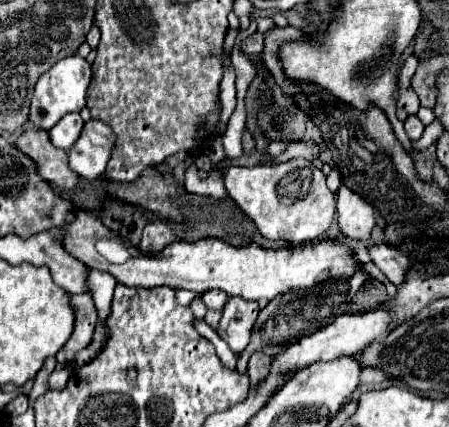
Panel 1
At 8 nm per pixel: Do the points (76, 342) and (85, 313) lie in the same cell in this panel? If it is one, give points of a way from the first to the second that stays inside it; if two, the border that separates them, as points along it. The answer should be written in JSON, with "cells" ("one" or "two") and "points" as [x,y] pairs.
{"cells":"one","points":[[84,328]]}

